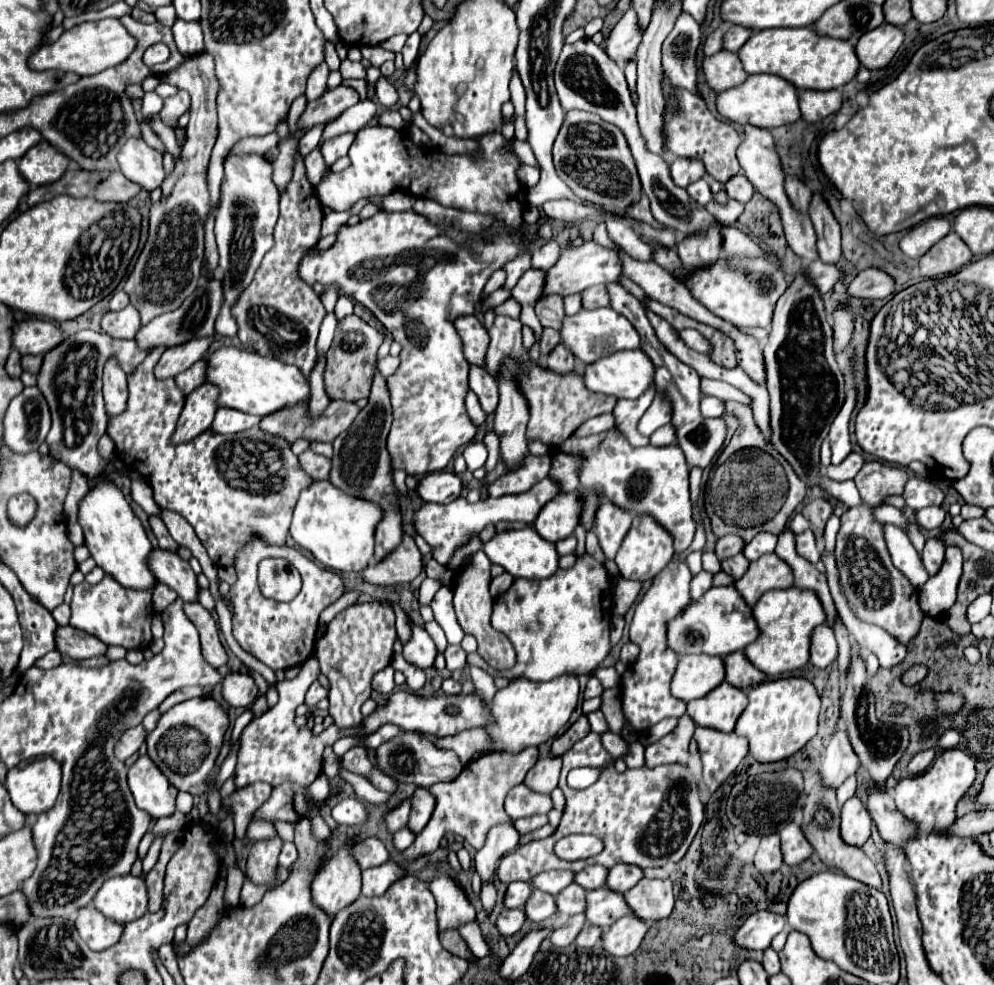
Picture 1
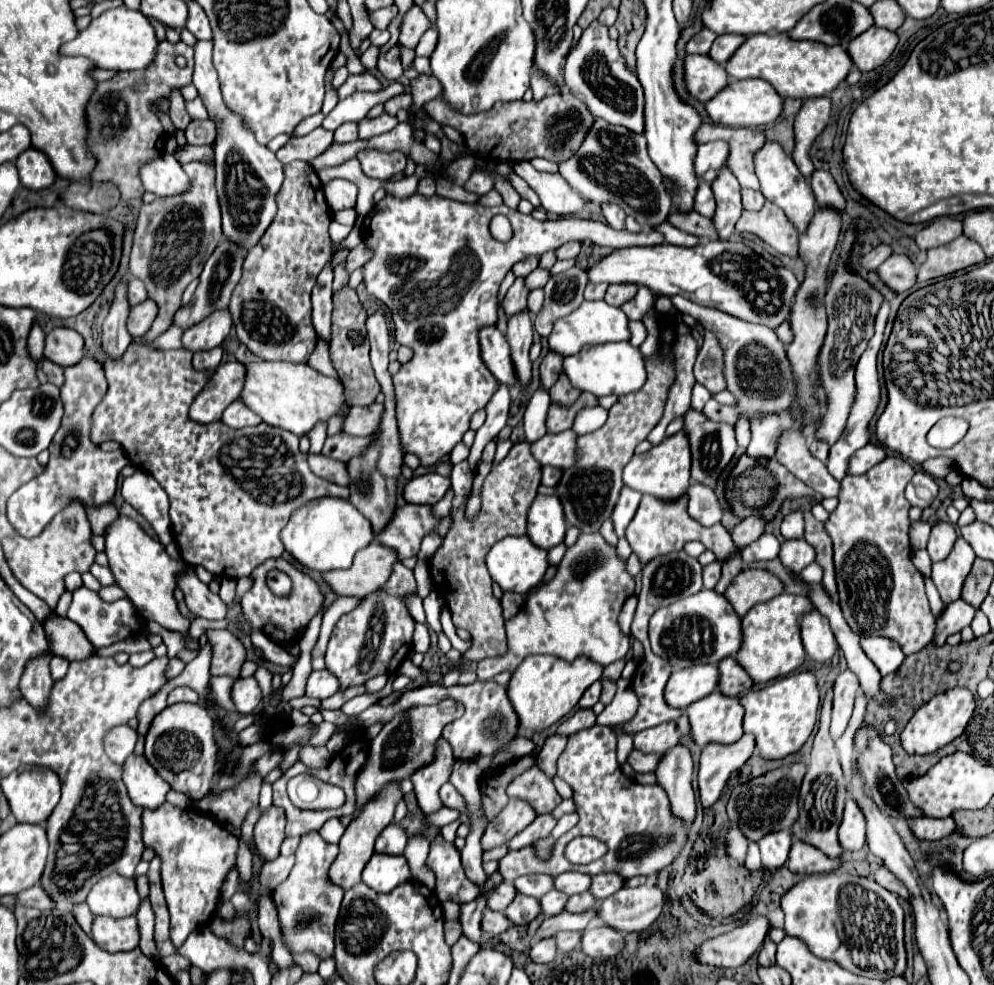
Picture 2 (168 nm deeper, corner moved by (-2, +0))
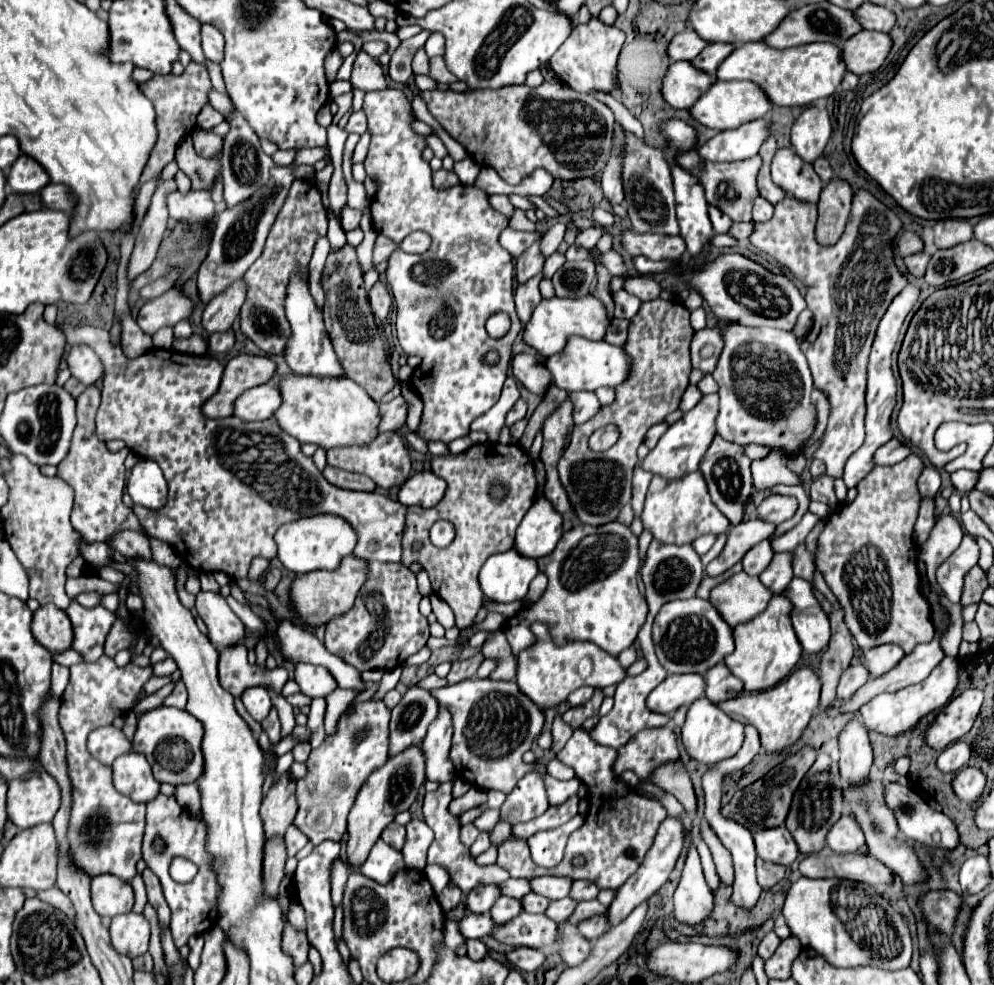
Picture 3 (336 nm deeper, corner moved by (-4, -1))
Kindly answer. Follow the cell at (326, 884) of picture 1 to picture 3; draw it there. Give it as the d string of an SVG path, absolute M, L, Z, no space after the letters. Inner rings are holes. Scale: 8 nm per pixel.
M418 744L414 748L406 748L406 752L398 752L398 756L390 756L382 768L376 768L366 778L366 784L362 784L348 816L348 860L352 866L358 868L366 860L370 848L374 846L374 840L380 838L382 830L394 820L394 816L412 806L418 790L426 782L424 774L426 758L422 756L422 746Z

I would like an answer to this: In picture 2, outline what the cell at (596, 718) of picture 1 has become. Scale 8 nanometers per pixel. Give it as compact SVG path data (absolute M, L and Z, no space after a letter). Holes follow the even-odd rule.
M614 729L614 733L618 735L618 761L620 761L620 763L626 763L628 753L634 749L634 745L632 745L632 737L626 735L624 731L616 731L616 729Z

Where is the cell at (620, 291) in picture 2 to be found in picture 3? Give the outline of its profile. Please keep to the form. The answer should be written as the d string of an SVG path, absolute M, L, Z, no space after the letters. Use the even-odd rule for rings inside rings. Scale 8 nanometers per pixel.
M634 276L634 278L626 280L624 288L626 288L626 292L638 296L640 300L654 300L662 292L662 286L650 276Z

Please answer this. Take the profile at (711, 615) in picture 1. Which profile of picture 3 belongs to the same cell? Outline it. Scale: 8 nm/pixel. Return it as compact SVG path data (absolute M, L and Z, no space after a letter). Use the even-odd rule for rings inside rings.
M698 596L688 600L674 600L662 606L654 620L652 638L656 656L668 674L702 674L734 650L732 628L722 622L720 614L708 600L702 600Z

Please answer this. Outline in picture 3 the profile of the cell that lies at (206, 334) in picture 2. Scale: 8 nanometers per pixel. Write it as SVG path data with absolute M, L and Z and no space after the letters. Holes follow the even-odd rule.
M242 280L230 284L224 292L214 296L204 314L202 314L202 326L212 334L212 332L224 332L226 328L232 326L234 318L238 316L242 304L246 298L246 284Z

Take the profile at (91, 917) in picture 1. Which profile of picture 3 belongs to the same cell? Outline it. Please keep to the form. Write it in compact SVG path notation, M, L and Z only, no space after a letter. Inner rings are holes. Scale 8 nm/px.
M120 914L112 918L110 924L110 938L112 946L128 956L136 958L148 952L148 942L150 942L150 924L142 914Z

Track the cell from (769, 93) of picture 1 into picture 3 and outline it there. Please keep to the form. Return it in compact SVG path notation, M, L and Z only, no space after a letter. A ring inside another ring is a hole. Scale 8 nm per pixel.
M714 82L708 92L702 94L702 98L696 100L696 104L690 108L690 116L698 120L702 126L714 128L714 130L730 130L738 128L744 122L764 118L766 112L772 108L766 94L752 82Z

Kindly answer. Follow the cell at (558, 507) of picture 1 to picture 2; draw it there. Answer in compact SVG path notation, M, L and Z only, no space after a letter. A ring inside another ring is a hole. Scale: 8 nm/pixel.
M538 495L528 511L528 537L542 549L552 549L564 541L566 519L556 495Z

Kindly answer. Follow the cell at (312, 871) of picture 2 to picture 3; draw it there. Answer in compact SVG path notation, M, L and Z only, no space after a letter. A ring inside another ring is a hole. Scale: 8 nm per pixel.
M336 860L334 868L332 868L332 902L334 906L338 906L342 902L342 892L348 880L348 868L342 864L342 860Z

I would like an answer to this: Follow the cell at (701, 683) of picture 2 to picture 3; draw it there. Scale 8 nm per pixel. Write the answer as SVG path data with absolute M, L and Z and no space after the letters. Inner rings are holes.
M682 674L682 676L666 676L658 688L650 692L646 698L646 706L650 706L658 714L672 714L676 708L684 704L692 704L704 694L704 678L700 674Z

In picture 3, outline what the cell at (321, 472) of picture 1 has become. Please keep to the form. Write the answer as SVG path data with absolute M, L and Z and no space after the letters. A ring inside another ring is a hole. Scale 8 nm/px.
M326 466L326 470L324 470L324 478L330 484L334 484L338 488L346 488L346 490L372 492L376 488L374 480L370 480L368 476L354 474L354 472L346 472L346 470L338 470L338 468L330 468L330 466Z

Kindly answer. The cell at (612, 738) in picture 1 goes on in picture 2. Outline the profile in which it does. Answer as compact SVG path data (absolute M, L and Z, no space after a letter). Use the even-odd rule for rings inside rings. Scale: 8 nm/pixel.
M632 749L632 753L628 755L628 763L632 765L634 771L642 771L642 773L644 773L644 771L654 771L660 757L662 757L662 755L656 755L656 753L646 755L646 753L642 753L642 751Z

